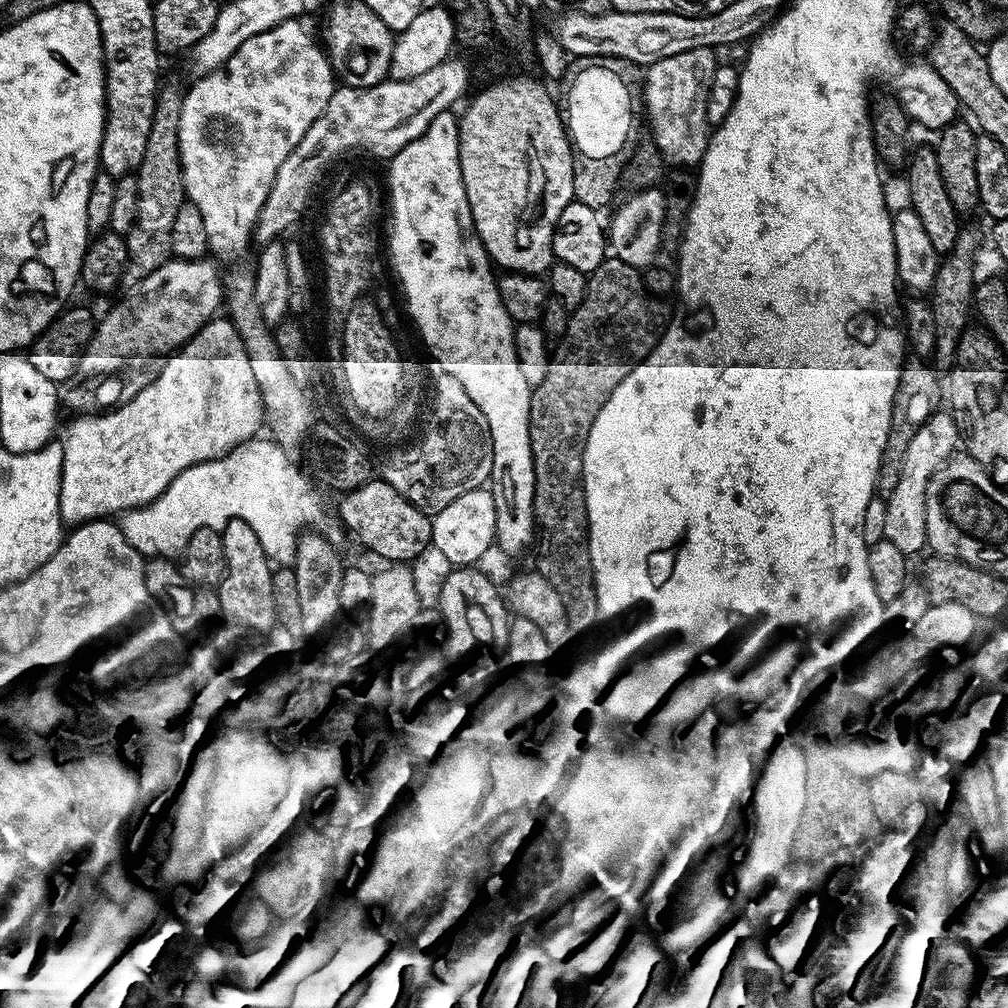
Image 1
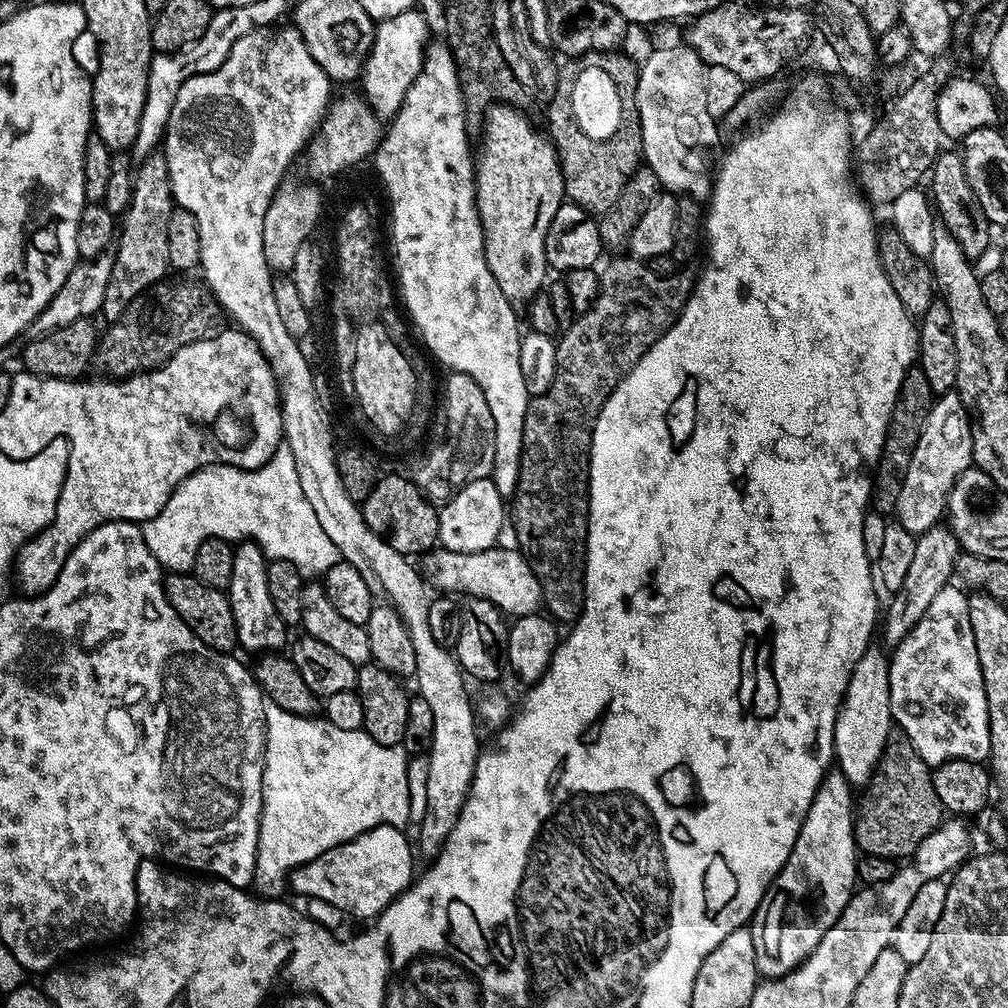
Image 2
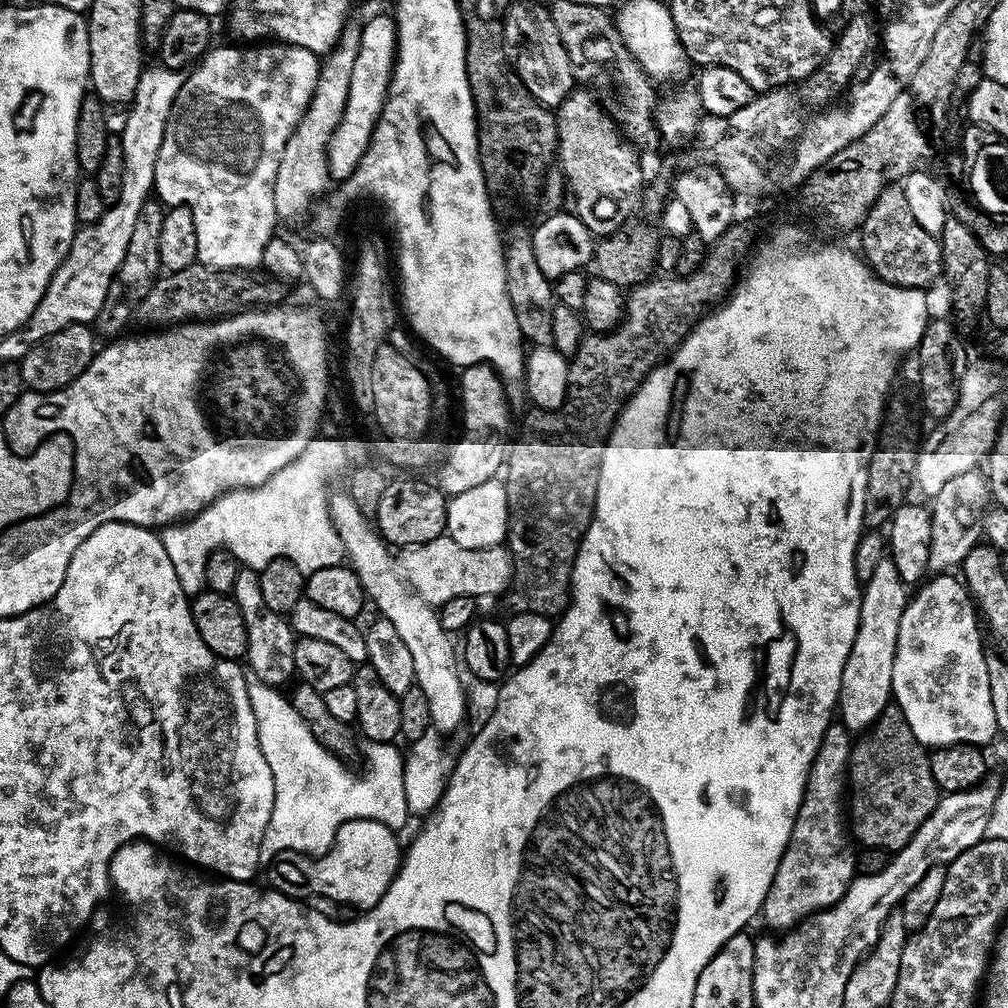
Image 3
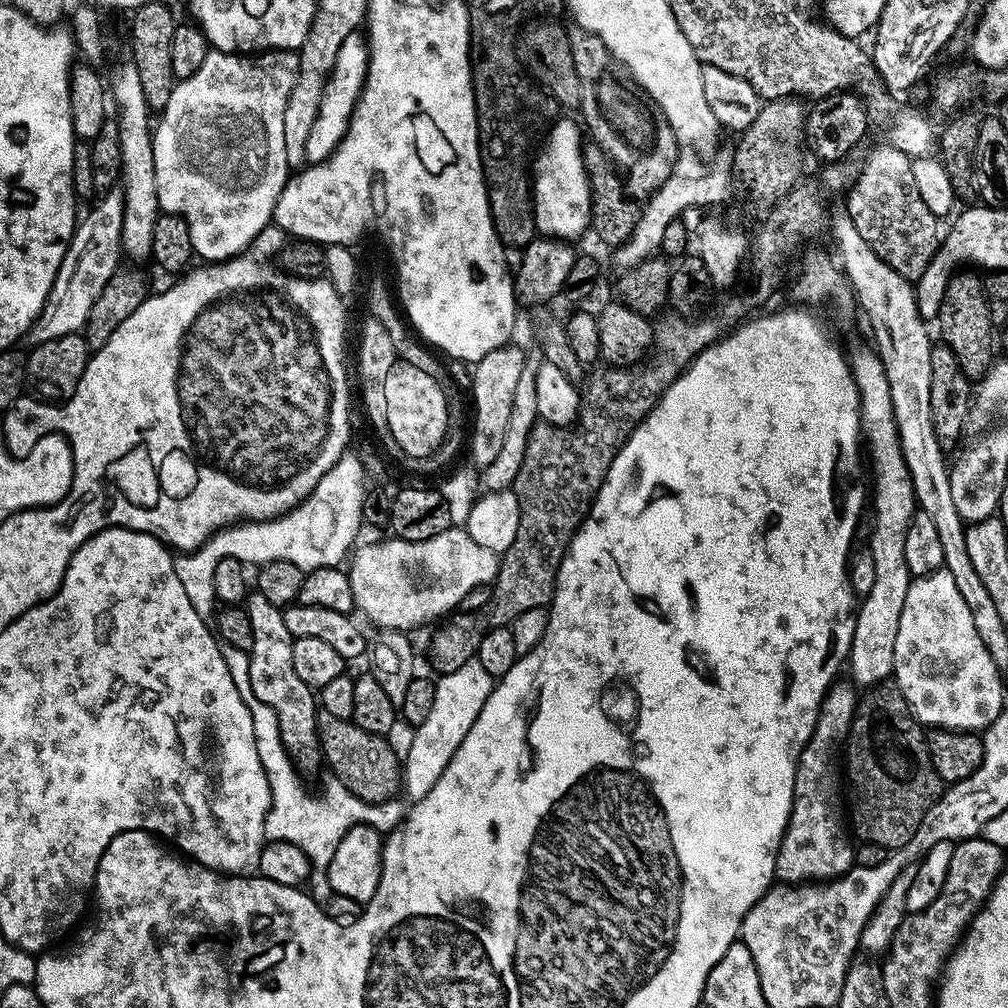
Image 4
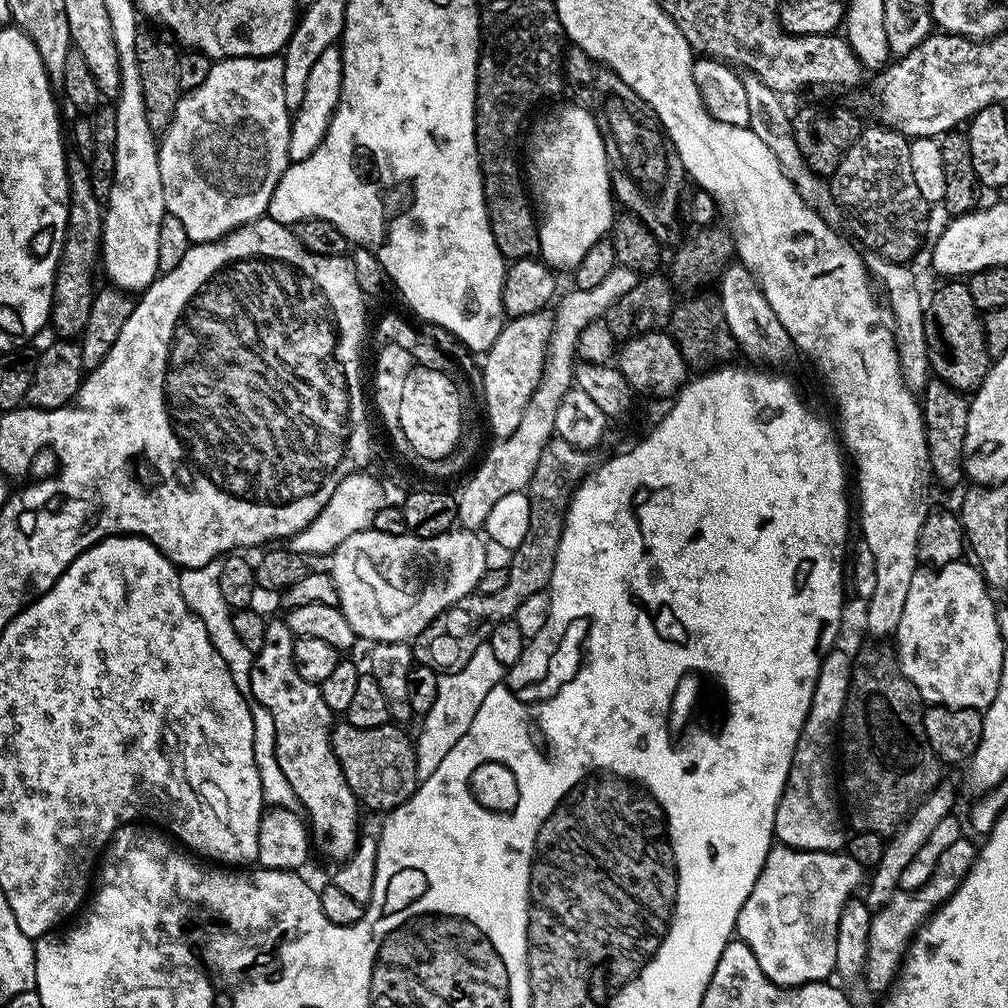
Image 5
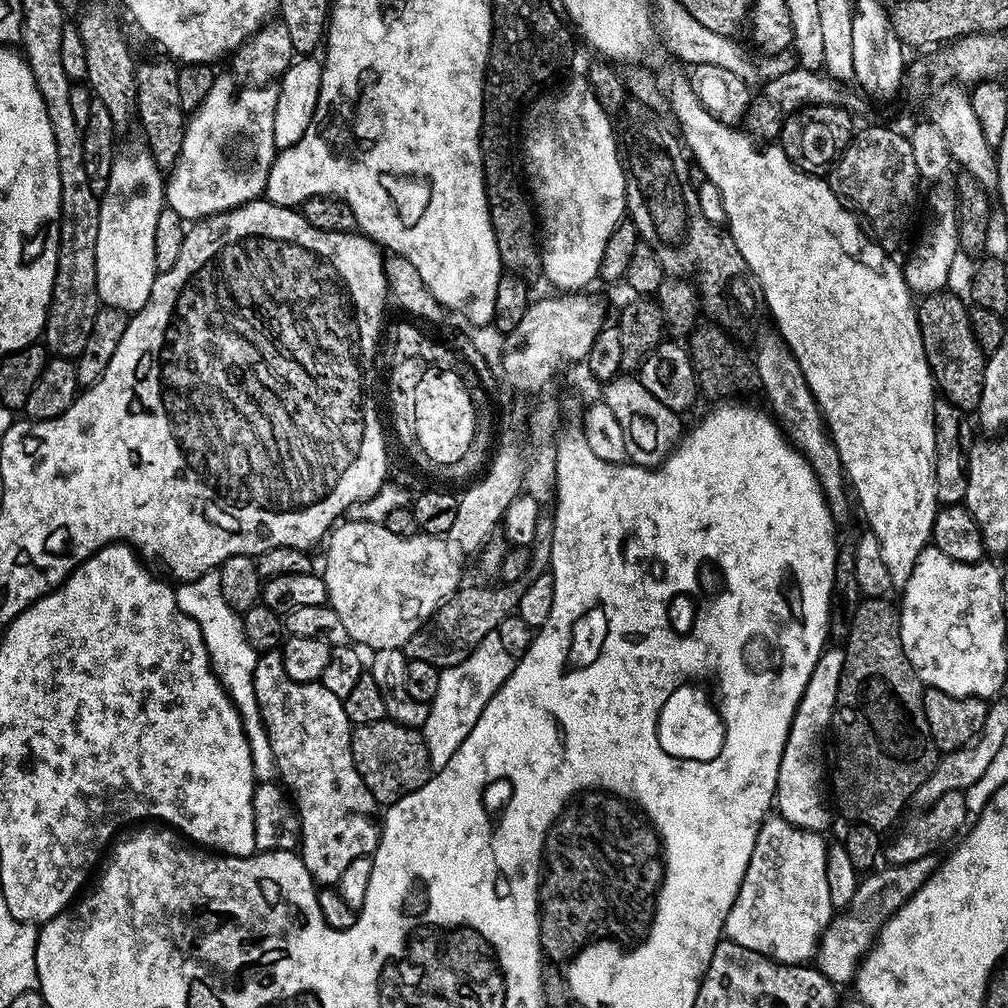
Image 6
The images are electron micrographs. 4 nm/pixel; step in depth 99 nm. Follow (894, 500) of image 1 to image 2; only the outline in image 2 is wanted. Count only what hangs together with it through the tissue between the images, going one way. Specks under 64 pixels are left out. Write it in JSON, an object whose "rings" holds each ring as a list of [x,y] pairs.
{"rings":[[[948,390],[944,394],[941,400],[939,397],[933,403],[924,423],[924,429],[920,431],[918,446],[914,446],[914,454],[910,458],[906,478],[902,482],[902,494],[898,494],[895,519],[901,527],[913,534],[925,532],[941,523],[946,512],[948,493],[952,491],[956,480],[963,472],[973,467],[974,424],[970,419],[970,413],[955,391]]]}

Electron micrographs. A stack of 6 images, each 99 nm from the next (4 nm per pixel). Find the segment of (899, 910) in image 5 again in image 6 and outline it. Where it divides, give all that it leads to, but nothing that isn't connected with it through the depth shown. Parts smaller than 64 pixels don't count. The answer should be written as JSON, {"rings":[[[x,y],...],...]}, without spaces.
{"rings":[[[931,855],[918,858],[914,862],[884,866],[884,869],[881,867],[865,875],[857,883],[854,898],[849,902],[847,908],[833,915],[832,920],[828,923],[828,929],[820,937],[820,946],[816,949],[814,960],[822,975],[837,986],[843,985],[844,940],[852,940],[852,952],[856,958],[863,957],[872,947],[876,937],[880,935],[885,922],[924,885],[924,881],[936,871],[937,867],[937,857]]]}

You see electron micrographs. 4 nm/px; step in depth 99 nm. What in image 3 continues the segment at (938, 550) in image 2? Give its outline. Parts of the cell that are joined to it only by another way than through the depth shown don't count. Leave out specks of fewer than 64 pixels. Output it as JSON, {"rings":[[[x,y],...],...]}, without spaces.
{"rings":[[[980,470],[958,474],[958,478],[946,482],[946,486],[942,486],[942,490],[931,497],[932,541],[929,544],[928,567],[933,573],[948,574],[963,565],[966,554],[970,554],[970,550],[978,543],[980,532],[977,524],[989,502],[988,478]]]}

